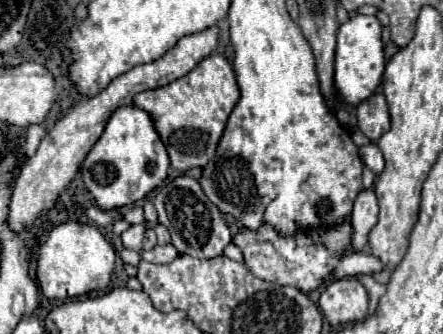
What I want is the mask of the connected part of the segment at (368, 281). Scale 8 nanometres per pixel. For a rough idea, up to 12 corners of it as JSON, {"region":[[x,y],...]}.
{"region":[[355,275],[369,293],[369,315],[375,313],[385,285],[371,275]]}

